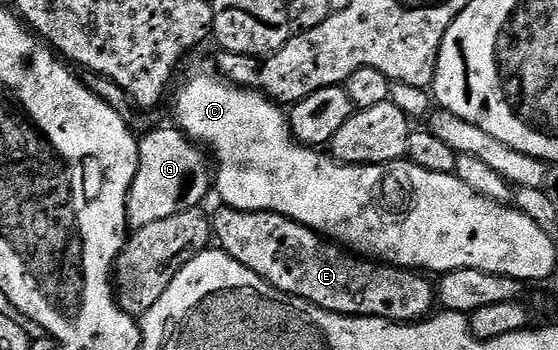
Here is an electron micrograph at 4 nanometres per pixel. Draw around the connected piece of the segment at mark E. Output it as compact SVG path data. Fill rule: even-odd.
M226 206L220 207L219 213L214 213L213 216L213 236L217 241L218 247L231 255L234 260L241 262L241 266L251 268L262 278L265 282L269 282L277 290L287 292L291 296L297 298L305 298L309 302L313 302L317 306L321 306L330 312L336 312L342 316L372 316L373 318L381 318L382 320L393 320L396 324L410 324L418 322L424 318L432 315L433 309L437 304L437 288L434 283L431 284L426 275L420 274L415 270L408 270L406 268L393 268L390 264L380 264L370 258L364 258L352 254L348 249L334 243L328 242L324 237L320 236L318 232L314 232L311 228L307 228L304 224L293 222L289 218L285 218L276 212L246 212L245 210L237 210L236 208L228 208Z

